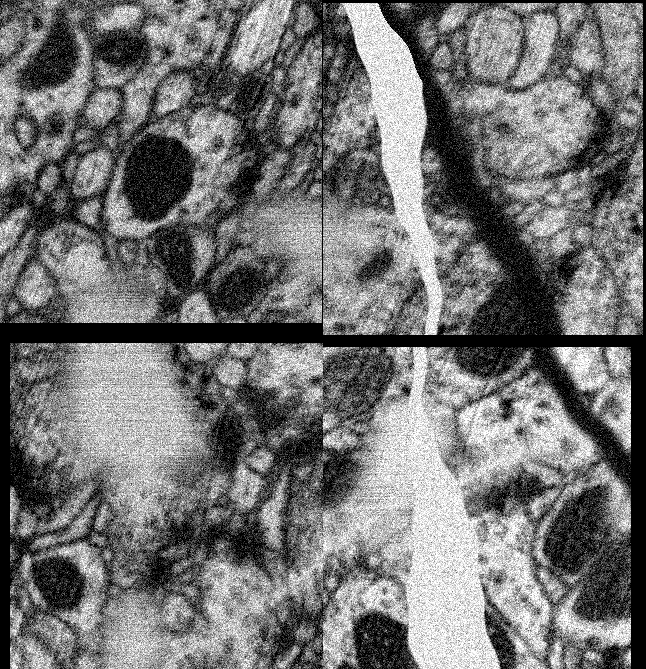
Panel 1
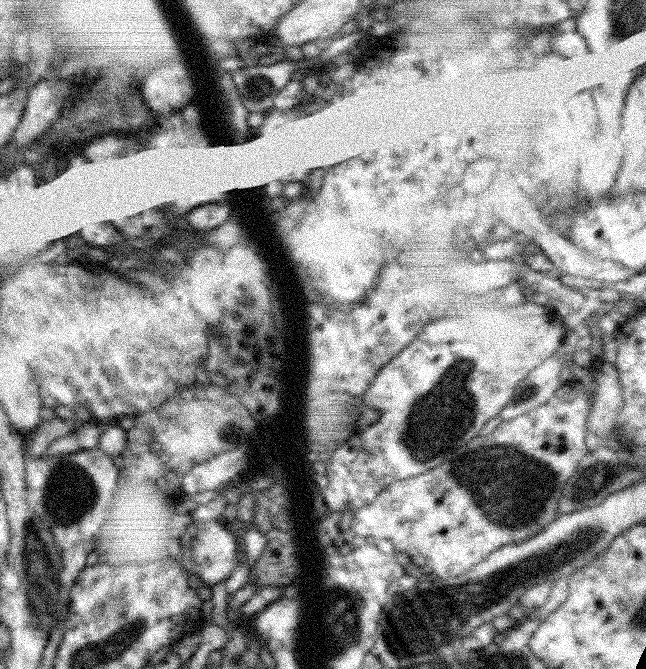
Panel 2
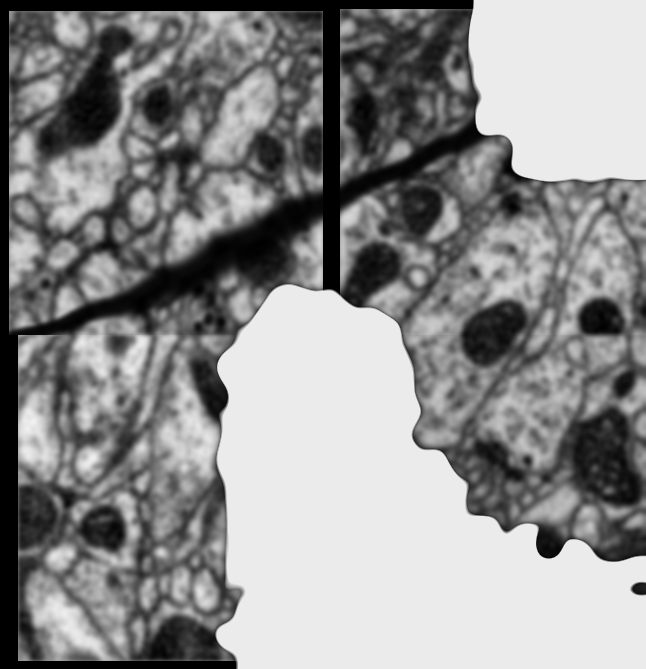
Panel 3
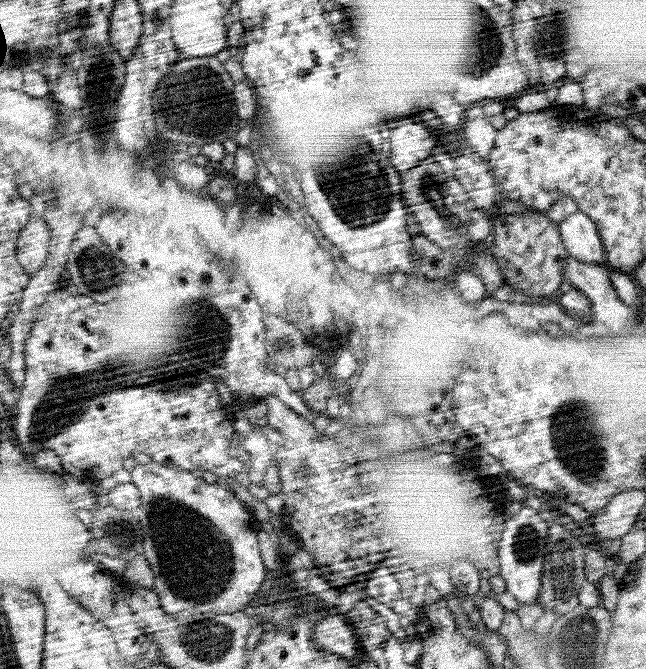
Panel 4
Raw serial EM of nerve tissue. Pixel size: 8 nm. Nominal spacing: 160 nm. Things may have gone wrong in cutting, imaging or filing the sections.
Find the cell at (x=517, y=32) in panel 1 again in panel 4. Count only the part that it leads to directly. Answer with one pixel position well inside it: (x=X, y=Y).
(x=197, y=26)

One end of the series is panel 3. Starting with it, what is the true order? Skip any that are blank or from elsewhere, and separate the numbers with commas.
3, 1, 2, 4

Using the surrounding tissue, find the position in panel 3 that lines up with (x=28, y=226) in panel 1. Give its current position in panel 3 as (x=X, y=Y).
(x=59, y=260)

